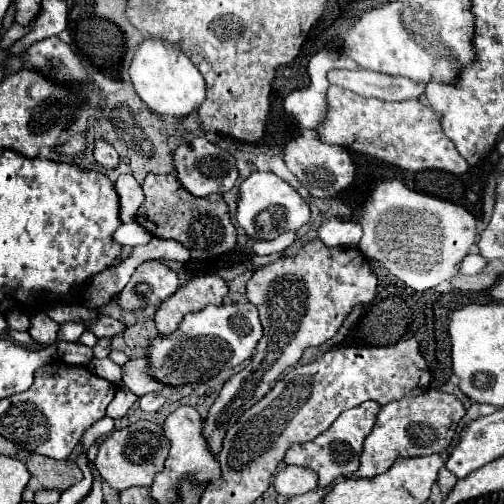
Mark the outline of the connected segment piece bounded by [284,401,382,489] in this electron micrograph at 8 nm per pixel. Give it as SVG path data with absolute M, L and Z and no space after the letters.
M366 401L364 405L358 405L354 409L344 411L314 441L308 441L306 445L292 445L288 449L288 453L286 453L286 457L284 457L284 463L286 465L300 465L300 467L316 471L316 475L318 475L318 489L326 489L332 483L336 483L338 479L350 477L352 473L356 473L356 469L360 465L360 453L362 453L364 439L372 431L372 425L376 423L376 413L380 409L382 407L376 405L376 401Z

